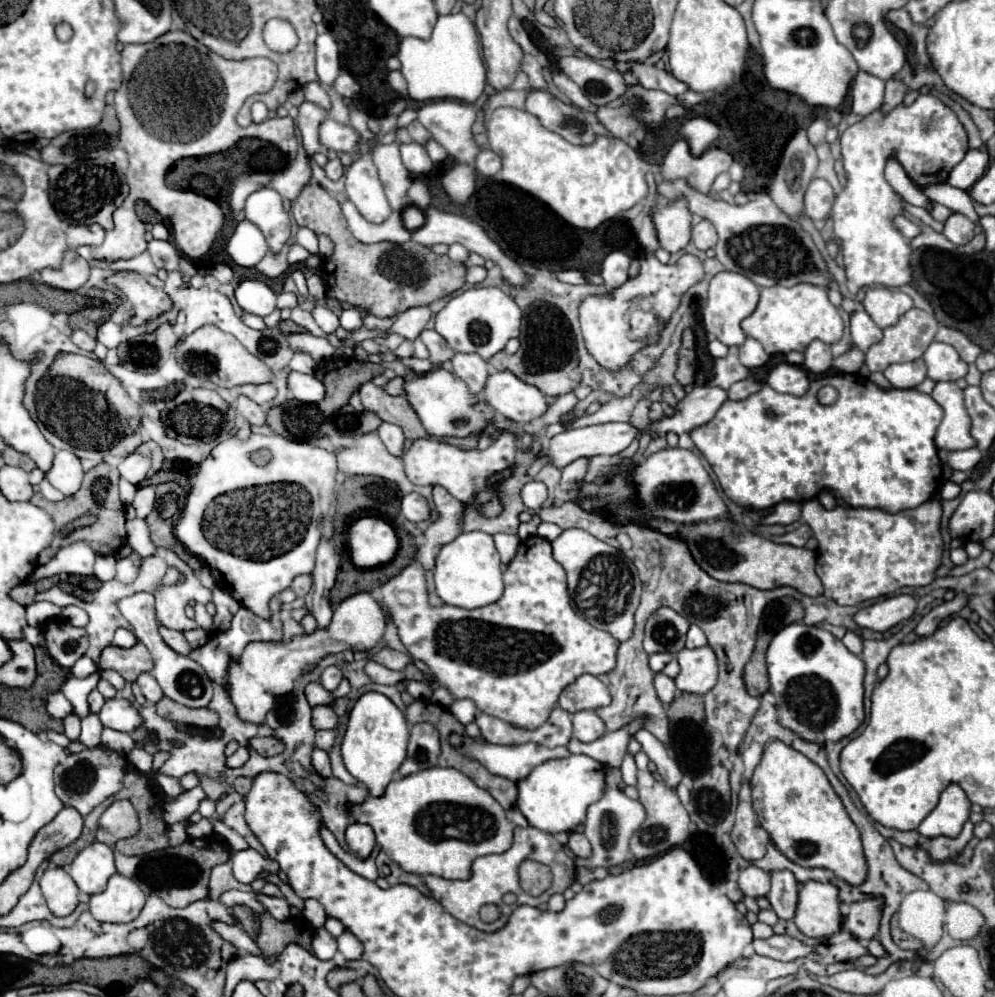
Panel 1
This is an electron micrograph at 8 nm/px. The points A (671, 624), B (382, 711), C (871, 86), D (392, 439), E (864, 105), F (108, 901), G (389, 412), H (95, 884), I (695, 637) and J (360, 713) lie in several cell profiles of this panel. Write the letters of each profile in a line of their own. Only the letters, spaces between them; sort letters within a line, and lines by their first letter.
A
B J
C E
D
F
G
H
I

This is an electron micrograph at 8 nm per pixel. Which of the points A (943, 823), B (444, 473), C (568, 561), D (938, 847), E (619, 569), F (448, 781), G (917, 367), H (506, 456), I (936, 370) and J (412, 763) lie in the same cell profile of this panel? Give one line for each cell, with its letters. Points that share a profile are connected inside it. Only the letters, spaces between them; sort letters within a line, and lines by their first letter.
A
B H
C E
D
F
G
I
J

